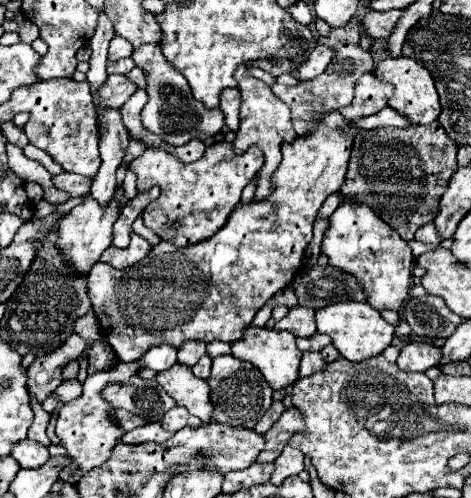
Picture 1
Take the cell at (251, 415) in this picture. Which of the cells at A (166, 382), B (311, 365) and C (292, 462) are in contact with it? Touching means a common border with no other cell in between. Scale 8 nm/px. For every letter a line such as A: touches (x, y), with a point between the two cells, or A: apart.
A: touches (210, 400)
B: apart
C: apart

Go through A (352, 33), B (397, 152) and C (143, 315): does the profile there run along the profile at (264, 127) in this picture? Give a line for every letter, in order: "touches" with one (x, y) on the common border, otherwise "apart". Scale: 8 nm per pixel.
A: touches (289, 109)
B: apart
C: touches (275, 170)

